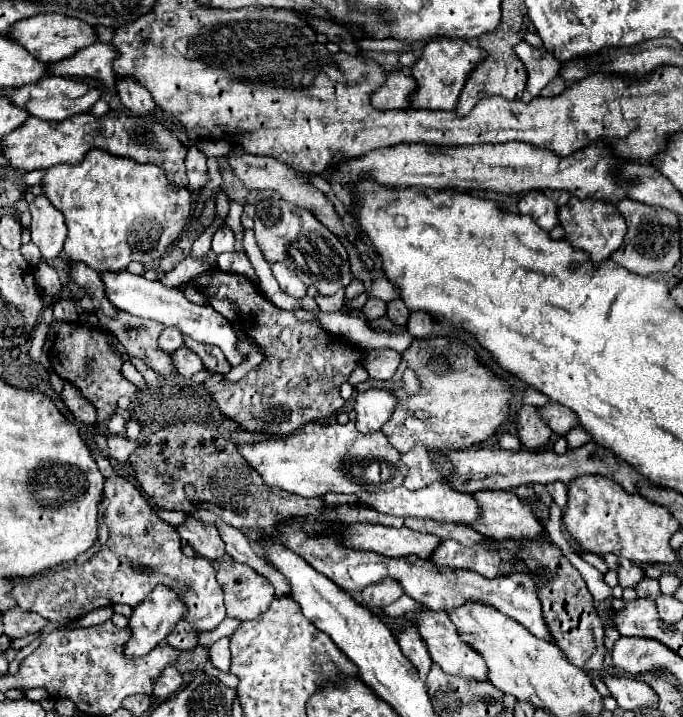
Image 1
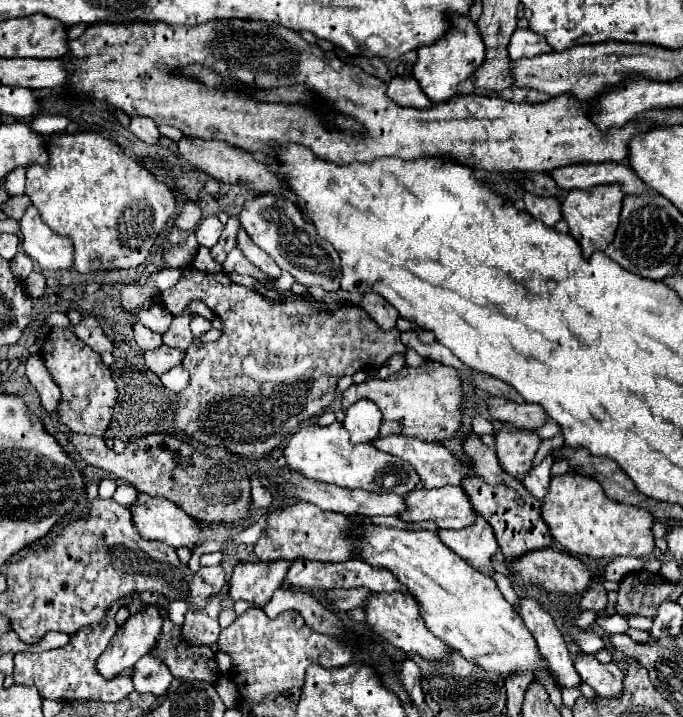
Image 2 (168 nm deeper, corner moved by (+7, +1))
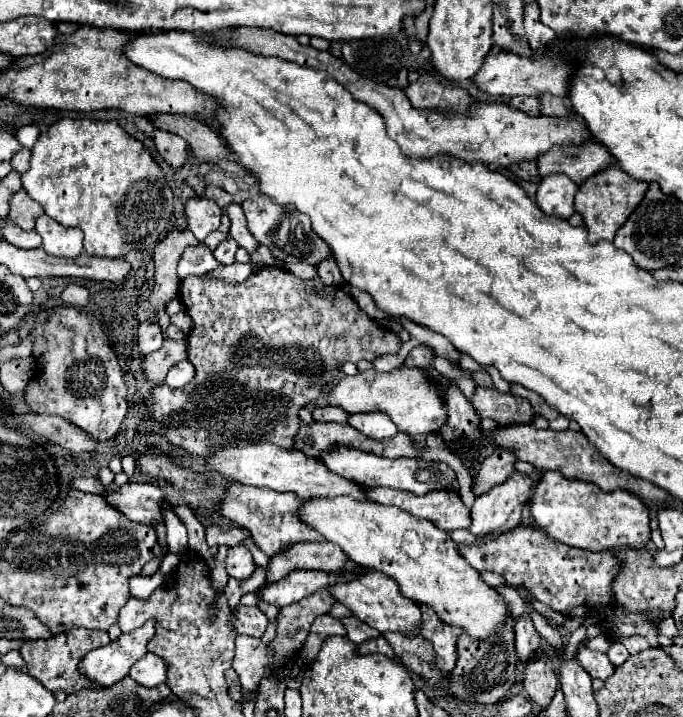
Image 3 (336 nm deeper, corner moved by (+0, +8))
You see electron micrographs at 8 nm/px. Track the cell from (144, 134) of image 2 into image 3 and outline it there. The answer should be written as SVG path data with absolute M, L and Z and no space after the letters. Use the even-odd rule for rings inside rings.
M155 129L155 147L159 151L159 155L175 169L183 167L187 163L187 143L183 139L179 139L179 135L173 135L173 133L167 133L167 131L157 131Z

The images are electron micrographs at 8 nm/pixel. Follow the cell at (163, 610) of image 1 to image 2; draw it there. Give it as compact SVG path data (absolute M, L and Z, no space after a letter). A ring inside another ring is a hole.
M144 604L136 614L128 616L128 620L118 628L118 632L112 638L112 642L108 644L108 648L104 650L104 654L96 662L96 668L100 670L100 674L104 674L104 678L114 678L114 676L118 676L122 672L132 670L132 666L144 654L148 654L154 648L156 638L162 632L162 624L164 624L164 614L162 614L162 606L160 604Z

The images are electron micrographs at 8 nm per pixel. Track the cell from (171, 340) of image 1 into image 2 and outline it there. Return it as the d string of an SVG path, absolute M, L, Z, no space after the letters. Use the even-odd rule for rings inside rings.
M134 326L134 338L136 338L136 344L142 348L142 350L156 350L162 346L162 334L156 334L144 326Z

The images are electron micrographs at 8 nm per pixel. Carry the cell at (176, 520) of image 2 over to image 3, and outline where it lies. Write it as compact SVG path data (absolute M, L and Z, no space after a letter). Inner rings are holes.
M111 483L105 485L103 497L107 503L111 503L111 507L139 523L153 523L155 519L163 519L161 505L169 501L159 487L149 483L125 483L121 487Z

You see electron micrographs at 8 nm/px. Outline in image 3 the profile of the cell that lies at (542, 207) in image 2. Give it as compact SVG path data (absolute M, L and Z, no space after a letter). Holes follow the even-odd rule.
M555 173L555 175L547 175L541 179L535 197L543 213L569 219L575 213L573 197L577 191L579 191L577 183L573 183L563 173Z

